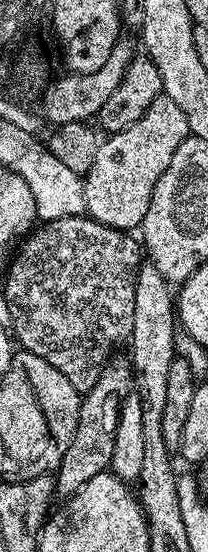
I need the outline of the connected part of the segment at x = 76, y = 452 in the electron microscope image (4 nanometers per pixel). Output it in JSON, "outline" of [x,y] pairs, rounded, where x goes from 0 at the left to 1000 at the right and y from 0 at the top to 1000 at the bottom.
{"outline":[[[601,647],[563,649],[481,674],[452,701],[409,708],[346,804],[327,804],[327,819],[308,819],[308,833],[288,833],[269,853],[269,888],[284,897],[332,899],[385,891],[385,884],[404,884],[442,862],[481,862],[529,851],[577,732],[596,717],[635,712],[635,665]]]}

